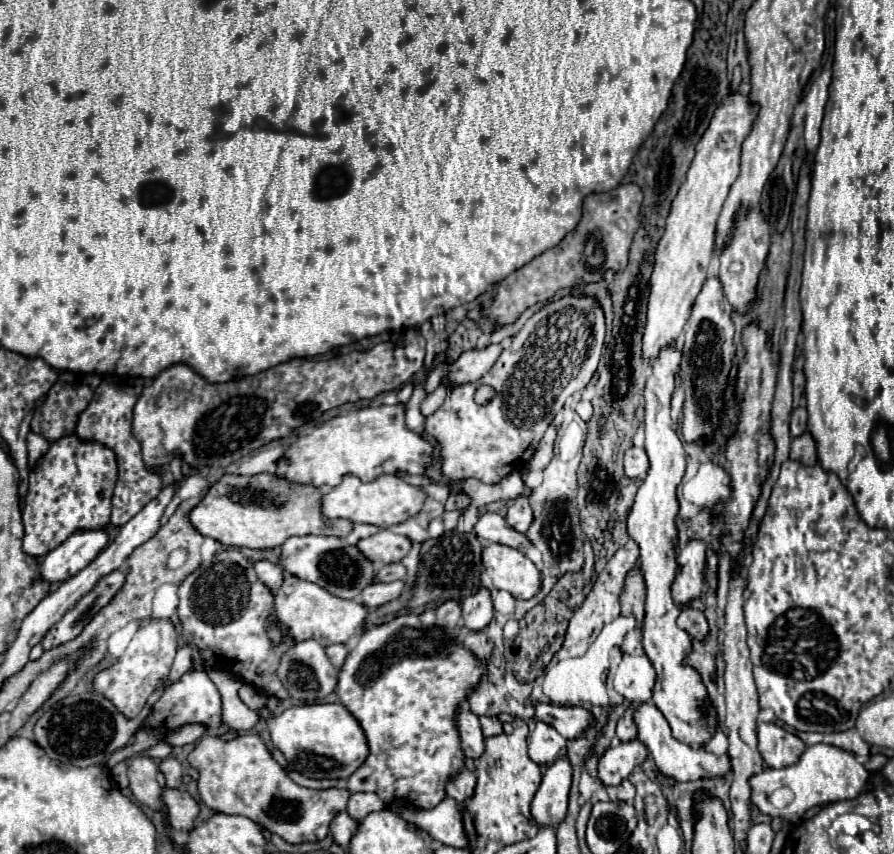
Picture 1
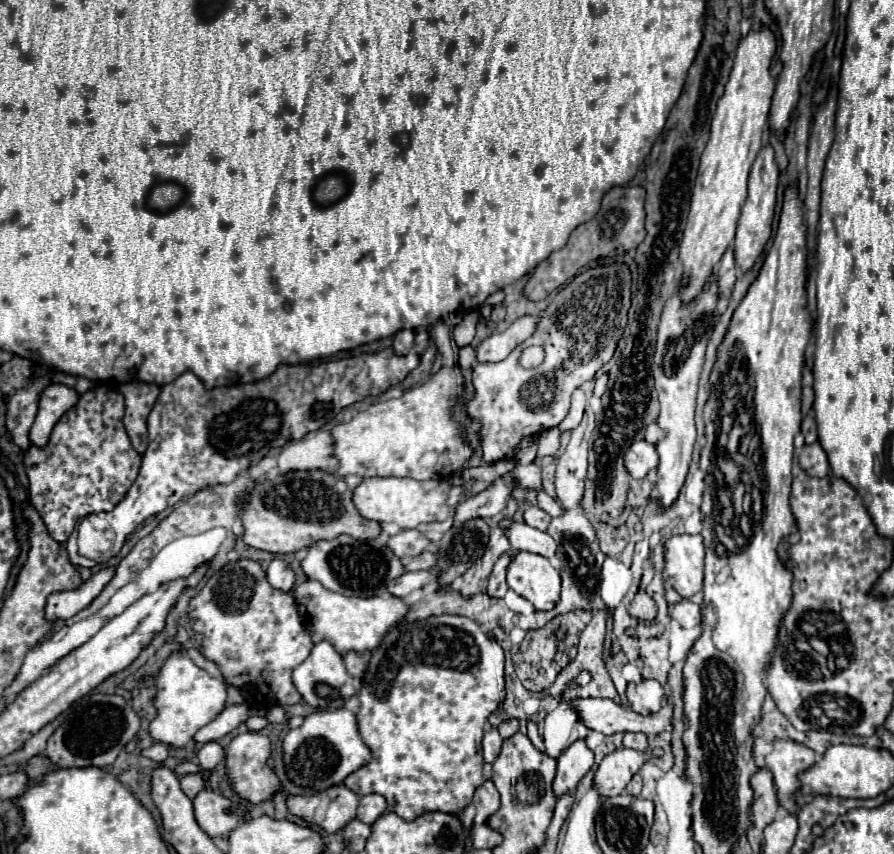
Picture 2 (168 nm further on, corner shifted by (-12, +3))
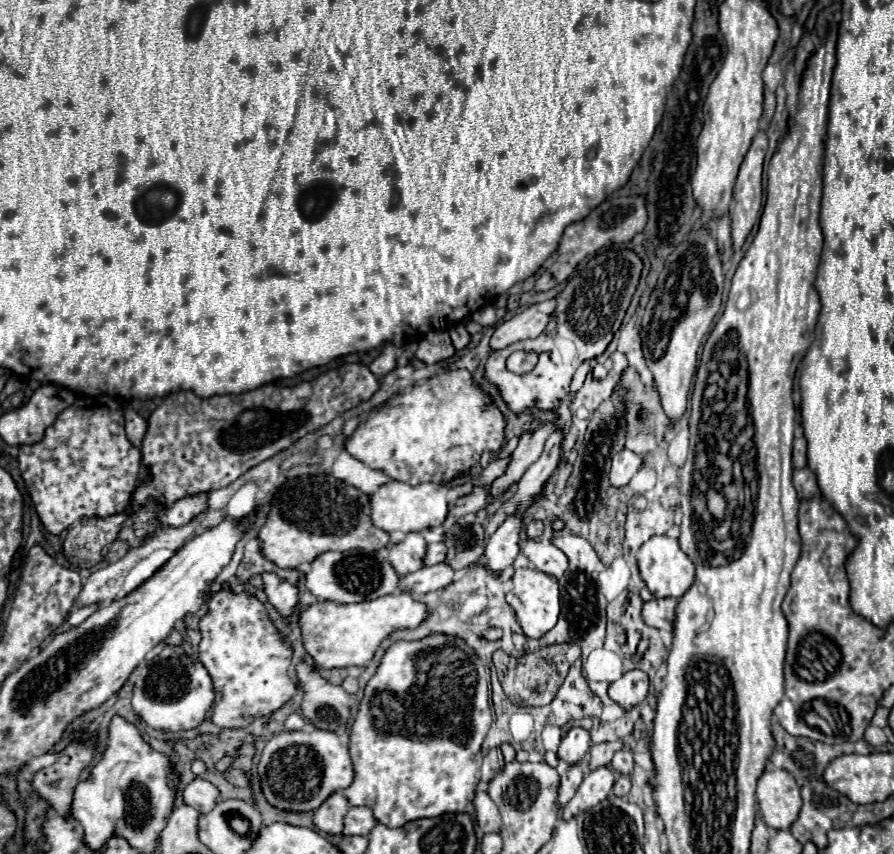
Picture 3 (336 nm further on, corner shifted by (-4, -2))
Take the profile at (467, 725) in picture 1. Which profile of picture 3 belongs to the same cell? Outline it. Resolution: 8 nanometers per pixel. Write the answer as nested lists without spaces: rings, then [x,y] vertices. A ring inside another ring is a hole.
[[[490,749],[490,751],[484,755],[484,761],[482,761],[482,769],[480,769],[482,781],[488,783],[502,767],[504,767],[504,757],[502,757],[500,749]]]

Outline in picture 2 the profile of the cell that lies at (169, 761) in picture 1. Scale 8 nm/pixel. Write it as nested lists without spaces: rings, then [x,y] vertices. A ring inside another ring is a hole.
[[[186,774],[180,778],[180,786],[188,798],[194,798],[200,790],[206,788],[206,780],[202,774]]]

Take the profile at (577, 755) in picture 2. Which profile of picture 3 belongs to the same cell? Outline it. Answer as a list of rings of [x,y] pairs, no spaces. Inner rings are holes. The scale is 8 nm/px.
[[[574,727],[562,739],[560,749],[558,749],[558,759],[568,765],[576,765],[584,759],[588,749],[590,749],[590,733],[586,729]]]

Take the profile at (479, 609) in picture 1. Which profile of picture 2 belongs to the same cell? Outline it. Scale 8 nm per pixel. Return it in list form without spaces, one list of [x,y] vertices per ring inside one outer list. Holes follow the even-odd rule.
[[[506,550],[494,564],[492,568],[492,574],[488,578],[488,586],[486,586],[486,592],[494,598],[502,598],[508,590],[508,584],[506,584],[506,568],[508,564],[512,562],[512,558],[516,556],[516,550]]]

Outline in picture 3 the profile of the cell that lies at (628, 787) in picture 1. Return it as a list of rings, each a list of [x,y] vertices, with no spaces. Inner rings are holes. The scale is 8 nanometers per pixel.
[[[618,775],[614,783],[614,795],[616,797],[626,797],[630,793],[630,777],[628,775]]]

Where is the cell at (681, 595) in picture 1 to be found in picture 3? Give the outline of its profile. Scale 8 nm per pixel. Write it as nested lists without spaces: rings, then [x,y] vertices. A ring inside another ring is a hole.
[[[666,535],[652,537],[640,547],[636,559],[638,559],[638,567],[640,567],[640,577],[644,579],[650,593],[656,595],[656,597],[680,599],[680,595],[684,595],[684,591],[688,591],[688,587],[694,583],[692,561],[680,549],[678,539],[670,539]]]

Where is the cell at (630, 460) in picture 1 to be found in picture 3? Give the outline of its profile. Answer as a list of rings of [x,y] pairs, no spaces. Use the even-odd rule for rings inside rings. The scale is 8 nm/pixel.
[[[622,449],[620,453],[616,453],[612,457],[612,469],[610,469],[610,483],[614,487],[624,487],[630,483],[630,479],[634,477],[634,473],[640,469],[642,465],[642,459],[628,451],[628,449]]]

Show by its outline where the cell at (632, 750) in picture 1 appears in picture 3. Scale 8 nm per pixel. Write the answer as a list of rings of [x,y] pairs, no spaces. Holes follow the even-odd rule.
[[[598,767],[598,769],[590,771],[584,777],[582,785],[578,787],[576,795],[564,807],[562,817],[564,819],[570,819],[572,815],[578,815],[582,811],[588,811],[590,807],[594,807],[600,801],[604,801],[608,797],[608,793],[612,791],[614,781],[616,781],[616,771],[612,771],[610,767]]]

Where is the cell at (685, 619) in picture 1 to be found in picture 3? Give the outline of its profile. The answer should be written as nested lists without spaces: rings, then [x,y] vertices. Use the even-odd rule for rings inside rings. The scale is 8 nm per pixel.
[[[654,599],[644,603],[642,619],[656,629],[672,631],[672,623],[676,619],[676,603],[678,599]]]

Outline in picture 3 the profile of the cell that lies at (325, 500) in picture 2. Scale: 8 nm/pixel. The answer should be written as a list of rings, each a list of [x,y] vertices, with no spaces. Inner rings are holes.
[[[302,475],[286,479],[270,501],[270,513],[258,533],[262,555],[278,567],[310,563],[324,551],[366,549],[388,545],[388,533],[376,529],[370,519],[368,495],[330,475]]]

